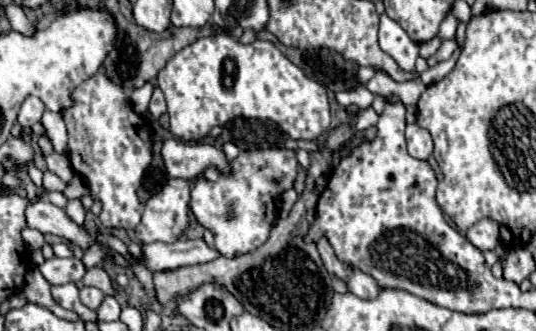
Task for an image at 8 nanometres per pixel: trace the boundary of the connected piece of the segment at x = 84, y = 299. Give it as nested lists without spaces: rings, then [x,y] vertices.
[[[81,287],[81,303],[93,311],[97,311],[97,307],[101,305],[101,301],[105,299],[103,291],[99,291],[97,287]]]

